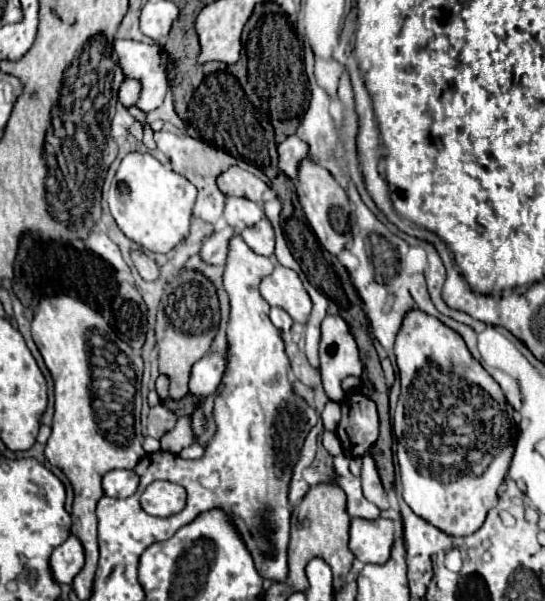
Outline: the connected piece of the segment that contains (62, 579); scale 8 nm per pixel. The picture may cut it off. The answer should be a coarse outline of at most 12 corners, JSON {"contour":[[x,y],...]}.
{"contour":[[71,535],[51,555],[51,575],[71,583],[83,567],[81,541]]}

